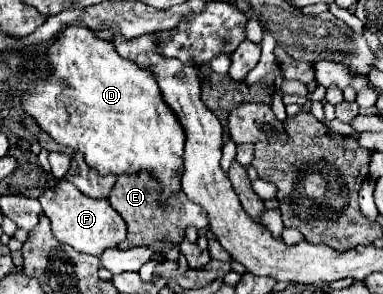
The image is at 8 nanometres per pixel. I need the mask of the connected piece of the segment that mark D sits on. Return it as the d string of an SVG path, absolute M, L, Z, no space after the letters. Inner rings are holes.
M68 25L54 45L48 49L48 61L52 65L50 75L36 83L36 87L22 97L24 111L36 119L36 123L60 145L72 147L86 157L86 163L100 175L140 175L146 171L160 185L158 201L164 205L166 199L178 195L180 175L184 171L182 155L186 133L174 111L162 99L158 91L158 79L146 67L130 63L114 51L114 43L98 39L84 25Z

